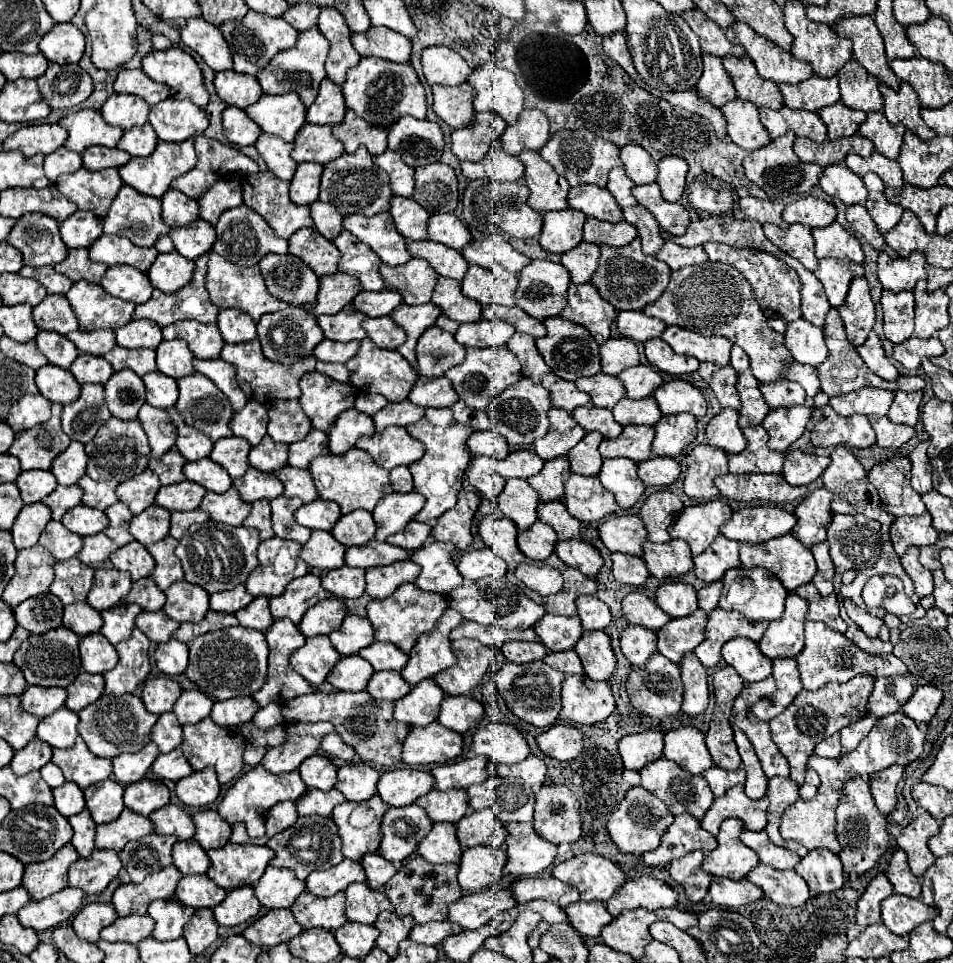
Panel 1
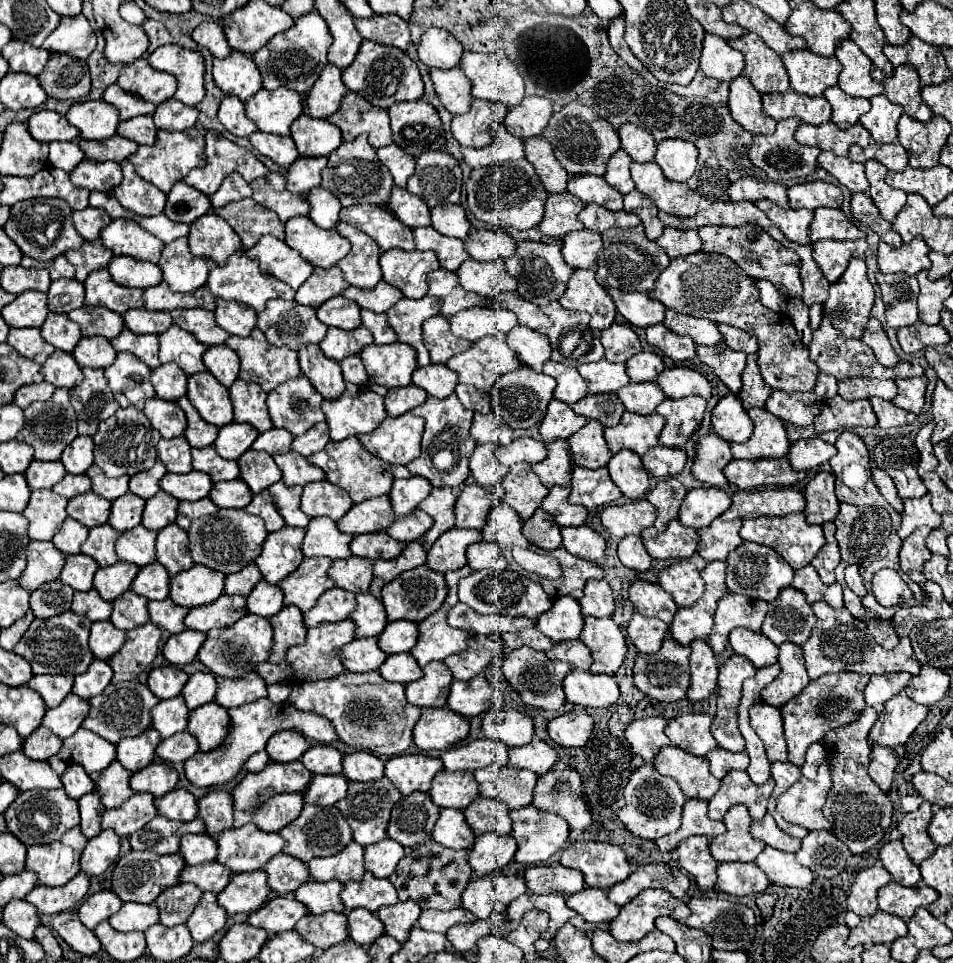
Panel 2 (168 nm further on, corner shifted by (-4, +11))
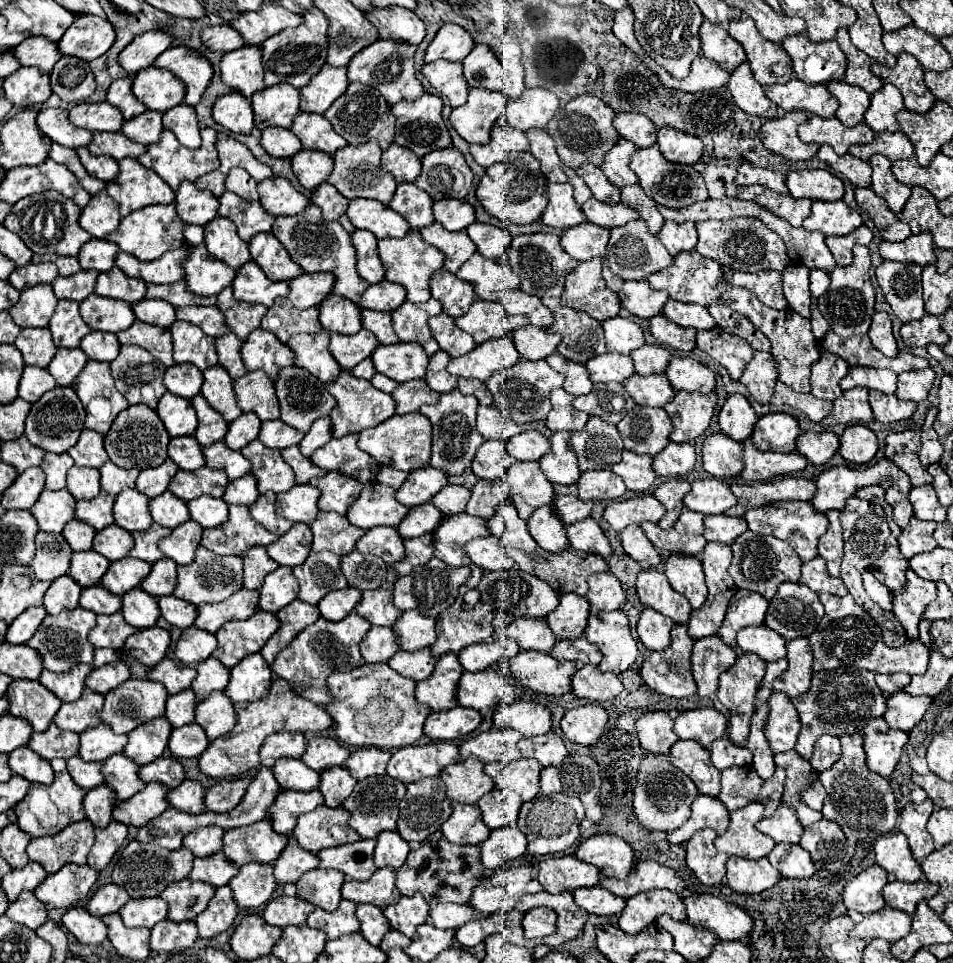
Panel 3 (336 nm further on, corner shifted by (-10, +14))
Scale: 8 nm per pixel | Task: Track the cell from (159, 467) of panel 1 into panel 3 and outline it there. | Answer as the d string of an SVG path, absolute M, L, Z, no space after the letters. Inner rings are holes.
M192 435L170 439L168 457L184 471L194 471L198 467L204 467L204 463L206 463L204 455L202 455L202 447L198 445L198 441Z

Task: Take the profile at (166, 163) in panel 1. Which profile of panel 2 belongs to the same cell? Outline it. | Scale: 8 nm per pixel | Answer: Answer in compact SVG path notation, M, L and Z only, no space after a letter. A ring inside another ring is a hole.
M192 126L190 130L184 132L166 132L166 130L158 130L156 142L152 146L140 146L136 154L132 154L128 158L134 166L138 176L142 176L144 180L156 184L162 192L170 192L172 184L178 180L184 180L184 176L192 170L192 168L202 168L206 164L206 154L204 154L204 136L202 132L198 132L196 126Z

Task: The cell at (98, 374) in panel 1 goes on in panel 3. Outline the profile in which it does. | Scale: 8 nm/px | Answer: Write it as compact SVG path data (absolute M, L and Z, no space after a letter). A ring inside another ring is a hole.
M92 331L92 333L88 333L82 339L80 349L86 353L88 359L94 359L94 361L114 361L118 357L120 343L118 343L114 333Z

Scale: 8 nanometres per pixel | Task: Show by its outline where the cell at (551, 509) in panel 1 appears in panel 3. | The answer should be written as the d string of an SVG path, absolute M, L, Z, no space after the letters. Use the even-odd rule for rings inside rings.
M554 485L554 509L556 515L566 523L576 523L590 517L592 501L580 501L576 497L576 485Z

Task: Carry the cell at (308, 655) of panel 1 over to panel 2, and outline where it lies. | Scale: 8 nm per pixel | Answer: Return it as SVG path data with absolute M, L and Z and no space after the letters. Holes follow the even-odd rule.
M350 618L344 622L324 622L316 628L308 628L306 642L290 648L286 654L288 666L294 670L294 678L312 682L312 680L324 680L324 678L338 676L340 672L344 672L344 664L340 660L340 650L354 638L356 638L356 624L352 624Z

